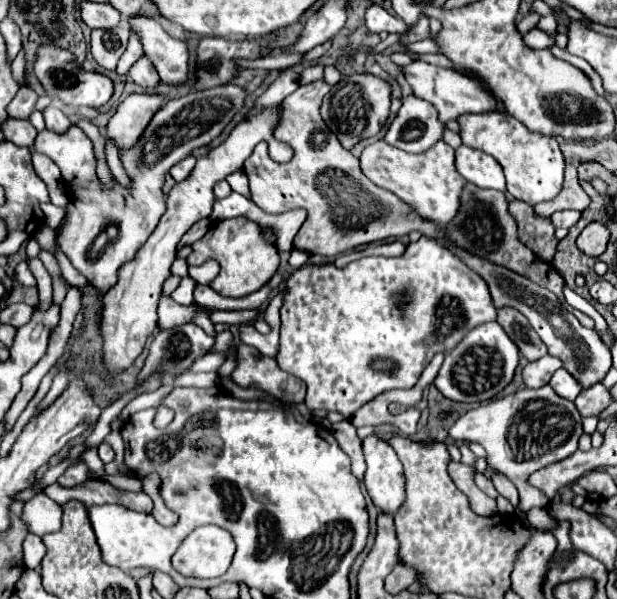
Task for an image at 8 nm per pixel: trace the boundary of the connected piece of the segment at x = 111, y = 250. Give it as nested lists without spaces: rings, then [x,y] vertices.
[[[224,84],[164,102],[138,144],[130,152],[120,154],[126,172],[132,176],[130,188],[116,184],[114,190],[104,190],[100,186],[96,178],[94,146],[78,126],[72,126],[64,134],[50,130],[38,132],[34,150],[56,162],[66,186],[74,196],[74,202],[68,204],[66,222],[60,226],[56,236],[58,246],[92,286],[96,286],[100,292],[106,292],[118,282],[118,268],[136,256],[138,248],[148,240],[166,212],[162,194],[164,174],[182,158],[186,158],[194,148],[214,142],[224,126],[234,118],[234,114],[242,110],[244,96],[246,92],[242,88]]]

